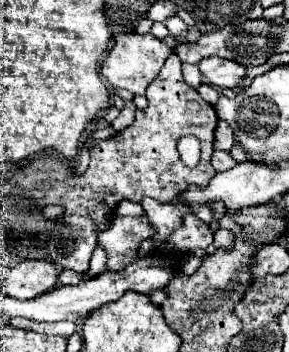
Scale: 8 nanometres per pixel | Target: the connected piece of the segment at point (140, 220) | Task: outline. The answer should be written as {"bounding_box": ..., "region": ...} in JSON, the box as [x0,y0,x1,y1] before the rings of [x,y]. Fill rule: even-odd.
{"bounding_box":[98,217,154,271],"region":[[[114,217],[112,225],[98,233],[98,245],[108,253],[106,267],[110,271],[122,271],[136,259],[140,243],[154,235],[154,229],[146,217]]]}

